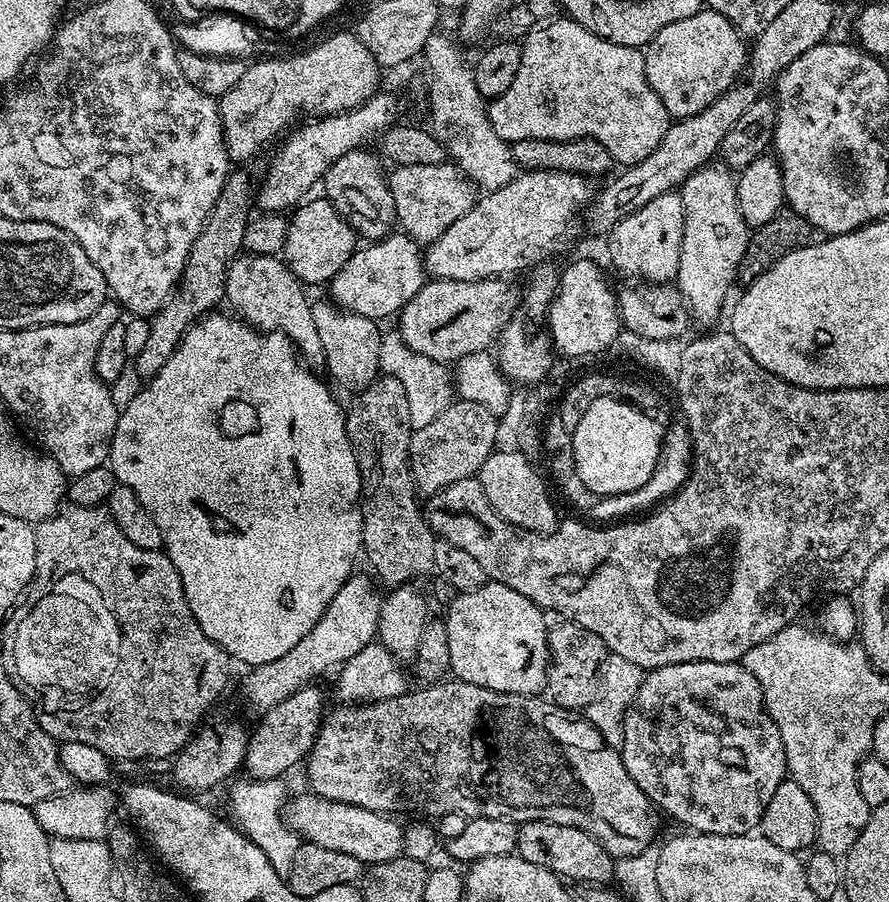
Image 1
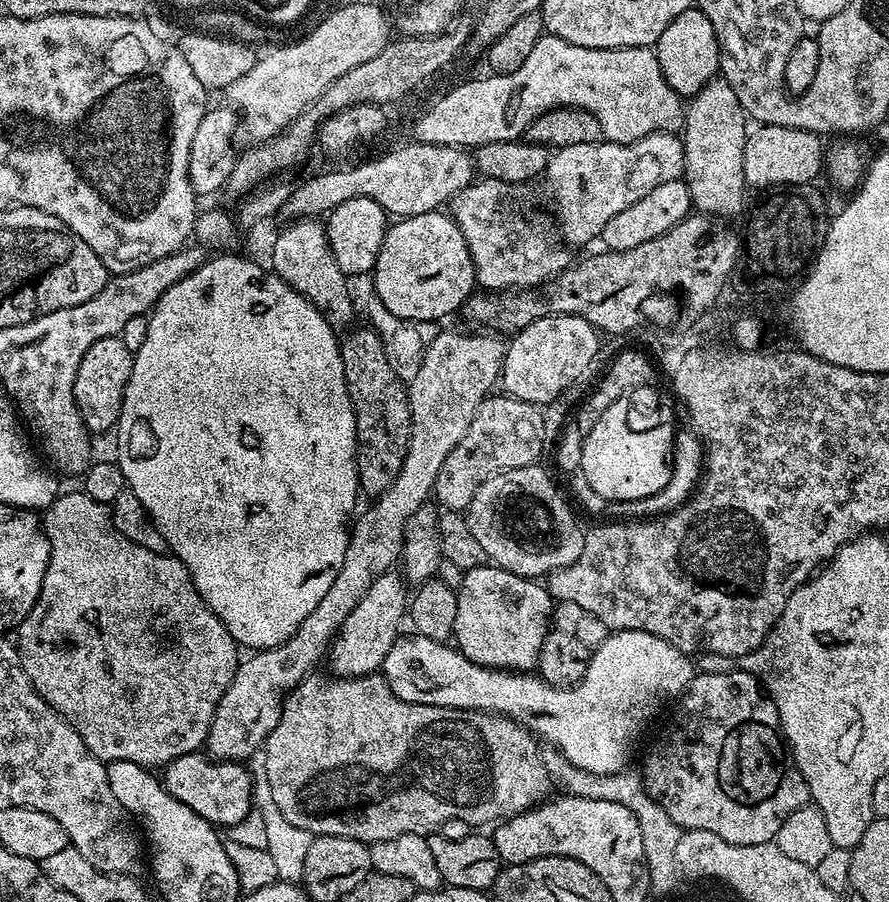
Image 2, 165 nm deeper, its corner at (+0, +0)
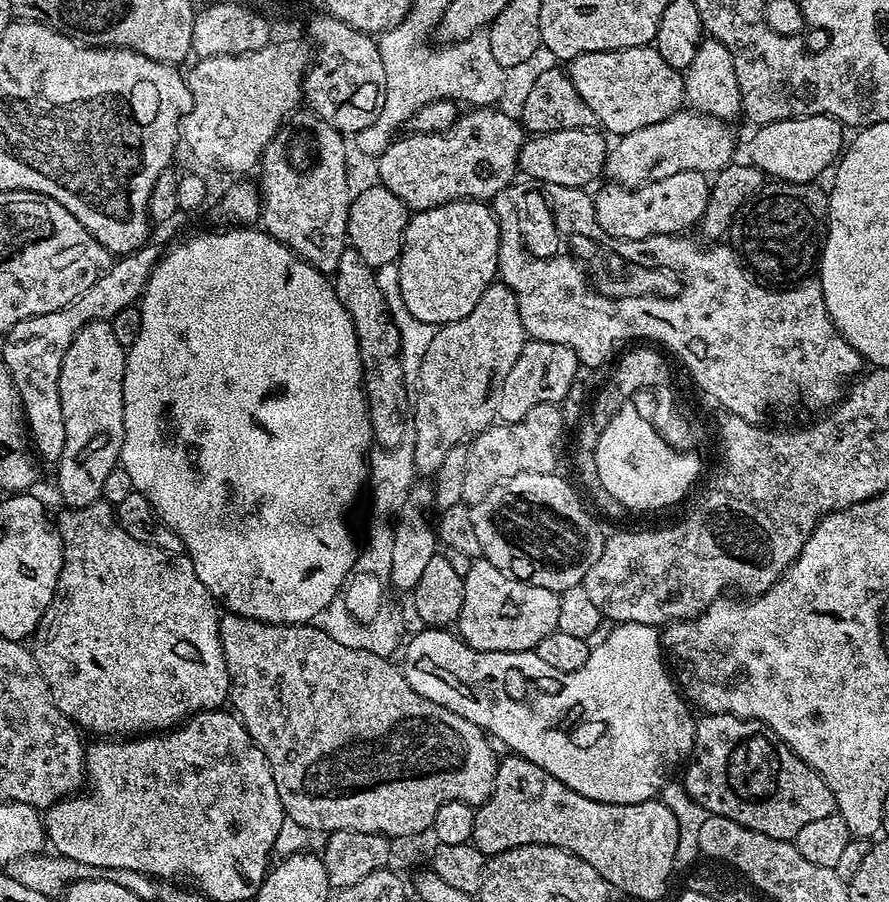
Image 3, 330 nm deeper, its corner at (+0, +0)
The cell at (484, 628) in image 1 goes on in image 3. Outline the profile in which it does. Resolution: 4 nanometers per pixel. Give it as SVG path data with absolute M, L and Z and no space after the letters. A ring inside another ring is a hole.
M483 558L473 559L470 572L464 577L464 597L458 621L458 635L464 643L480 652L530 652L536 649L538 642L546 634L558 629L558 606L560 598L557 593L542 586L530 586L526 582L508 576L498 566Z

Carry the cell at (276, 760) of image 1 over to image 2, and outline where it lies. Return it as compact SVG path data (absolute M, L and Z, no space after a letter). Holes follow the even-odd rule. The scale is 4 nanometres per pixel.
M399 571L384 572L374 578L374 586L366 590L362 602L350 610L346 622L336 632L330 649L331 671L337 677L370 676L381 671L386 654L401 635L400 623L405 623L410 608L410 588Z

